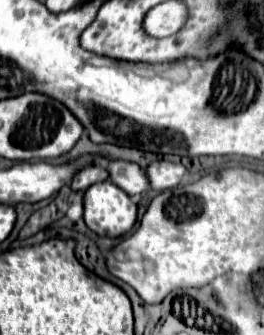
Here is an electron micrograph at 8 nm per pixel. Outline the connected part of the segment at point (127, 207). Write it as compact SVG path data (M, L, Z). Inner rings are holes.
M112 181L94 183L84 193L86 225L106 237L122 237L136 223L136 203Z

